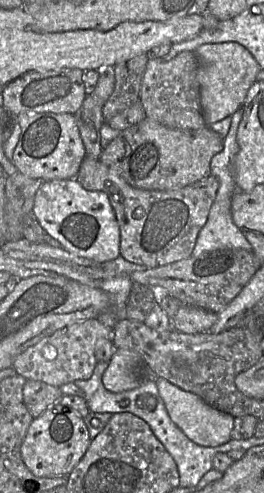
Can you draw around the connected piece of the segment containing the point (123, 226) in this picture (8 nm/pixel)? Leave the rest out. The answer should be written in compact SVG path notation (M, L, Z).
M85 157L76 180L87 191L107 194L120 230L120 256L147 268L159 267L191 256L199 231L207 221L219 181L208 175L175 190L143 190L129 185L100 159Z

